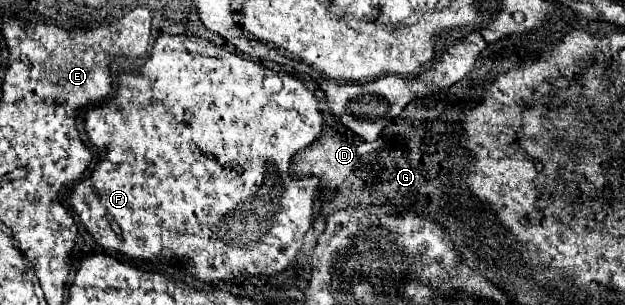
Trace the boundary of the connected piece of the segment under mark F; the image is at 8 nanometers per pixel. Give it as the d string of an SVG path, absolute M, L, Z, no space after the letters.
M159 36L159 48L157 48L157 74L159 78L151 78L153 82L153 98L147 96L147 78L145 78L145 64L139 70L139 74L125 74L121 72L121 86L115 92L115 96L97 108L91 108L87 112L85 130L89 134L89 142L99 148L97 164L89 178L81 180L67 196L67 202L77 212L83 226L93 234L95 242L107 250L121 252L129 256L131 260L151 260L161 254L173 254L177 260L187 260L179 264L170 259L170 264L156 265L157 272L176 276L184 279L185 274L195 276L199 280L229 280L237 274L275 274L279 270L285 270L287 264L293 260L297 250L303 244L303 234L311 226L311 214L313 214L313 198L319 188L319 178L293 178L289 176L289 162L295 152L309 146L323 130L323 116L319 110L319 104L313 96L313 92L303 84L301 80L285 74L275 72L271 68L265 68L261 64L255 64L253 60L245 60L237 54L227 52L221 46L213 46L197 36Z

